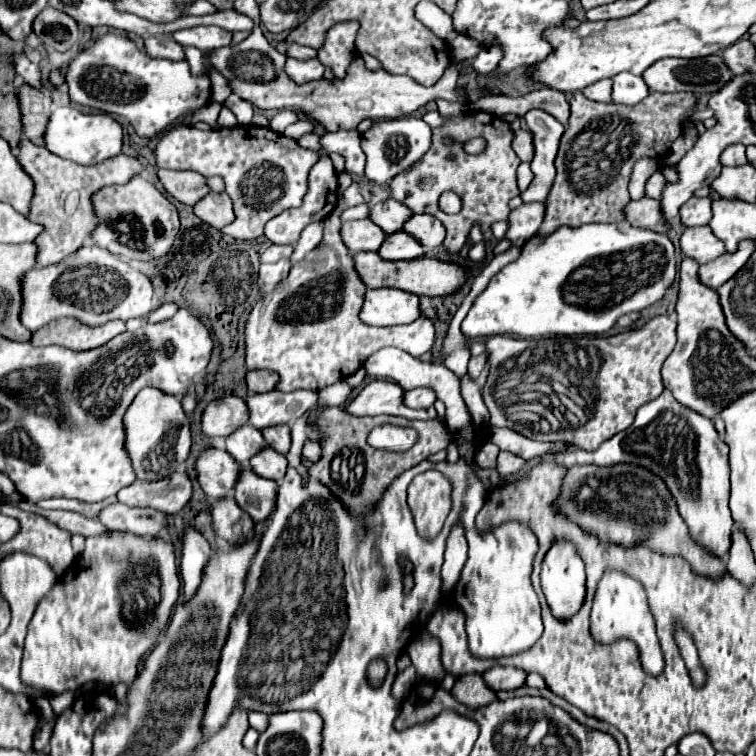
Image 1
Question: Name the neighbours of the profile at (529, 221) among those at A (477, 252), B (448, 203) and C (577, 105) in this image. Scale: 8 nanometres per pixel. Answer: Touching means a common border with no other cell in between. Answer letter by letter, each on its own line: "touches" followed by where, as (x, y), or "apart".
A: apart
B: apart
C: touches (543, 218)

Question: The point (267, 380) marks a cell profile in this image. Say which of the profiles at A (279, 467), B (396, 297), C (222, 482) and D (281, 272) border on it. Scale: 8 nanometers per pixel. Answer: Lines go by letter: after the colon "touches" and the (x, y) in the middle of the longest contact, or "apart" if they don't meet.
A: apart
B: apart
C: apart
D: apart

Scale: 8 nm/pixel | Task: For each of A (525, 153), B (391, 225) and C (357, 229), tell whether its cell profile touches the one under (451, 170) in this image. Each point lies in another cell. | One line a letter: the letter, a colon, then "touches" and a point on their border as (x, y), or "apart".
A: touches (514, 149)
B: touches (403, 204)
C: apart

